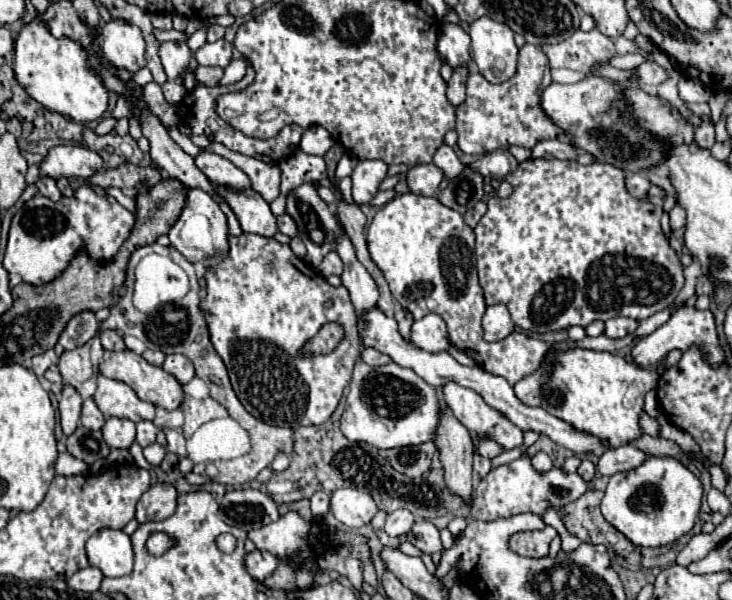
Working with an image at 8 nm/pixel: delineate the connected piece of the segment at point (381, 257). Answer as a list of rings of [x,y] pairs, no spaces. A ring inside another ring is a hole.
[[[404,193],[404,195],[396,195],[392,201],[388,201],[374,215],[374,219],[368,227],[368,249],[370,249],[370,255],[372,255],[374,263],[382,269],[382,273],[388,281],[392,297],[406,311],[410,311],[414,319],[420,319],[428,313],[438,313],[444,319],[446,327],[448,327],[450,343],[454,347],[462,349],[466,355],[470,355],[482,369],[494,373],[494,375],[506,377],[510,385],[514,385],[522,377],[534,373],[540,367],[544,355],[552,349],[552,345],[548,345],[540,339],[528,337],[520,331],[512,331],[502,341],[494,341],[494,343],[484,341],[484,331],[482,331],[480,321],[482,321],[486,303],[484,303],[482,287],[478,283],[478,273],[476,273],[474,231],[464,223],[464,219],[458,211],[442,205],[436,197]]]

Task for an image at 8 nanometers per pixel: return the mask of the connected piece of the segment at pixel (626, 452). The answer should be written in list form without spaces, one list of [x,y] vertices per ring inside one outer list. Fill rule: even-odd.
[[[620,445],[620,447],[614,447],[614,449],[608,449],[596,469],[602,473],[602,475],[614,475],[618,471],[630,471],[632,467],[638,467],[640,463],[644,463],[646,459],[646,453],[636,449],[634,445]]]

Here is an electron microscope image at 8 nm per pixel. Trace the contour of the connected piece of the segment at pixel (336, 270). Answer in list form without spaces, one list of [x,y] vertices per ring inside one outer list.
[[[328,253],[328,255],[322,259],[318,271],[320,271],[324,277],[330,277],[330,275],[338,275],[338,277],[340,277],[342,271],[344,271],[344,263],[342,263],[342,259],[340,259],[338,255]]]

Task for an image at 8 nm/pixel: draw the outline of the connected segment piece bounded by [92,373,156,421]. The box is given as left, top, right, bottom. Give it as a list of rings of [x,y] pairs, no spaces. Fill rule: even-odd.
[[[100,373],[96,375],[96,393],[92,399],[106,417],[124,417],[132,421],[156,417],[156,407],[148,401],[142,401],[132,387]]]

